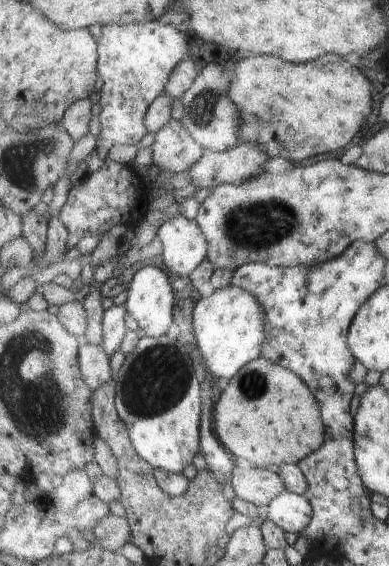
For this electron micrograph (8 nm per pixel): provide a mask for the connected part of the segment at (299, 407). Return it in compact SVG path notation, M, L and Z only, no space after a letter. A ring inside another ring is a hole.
M263 355L241 372L223 392L214 412L218 436L234 456L247 458L254 467L267 469L274 464L299 465L324 448L327 430L322 404L304 378Z

